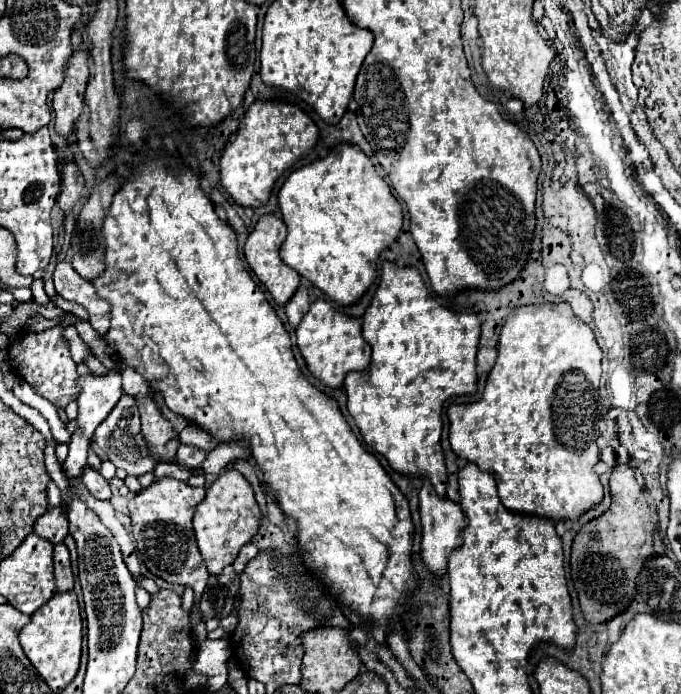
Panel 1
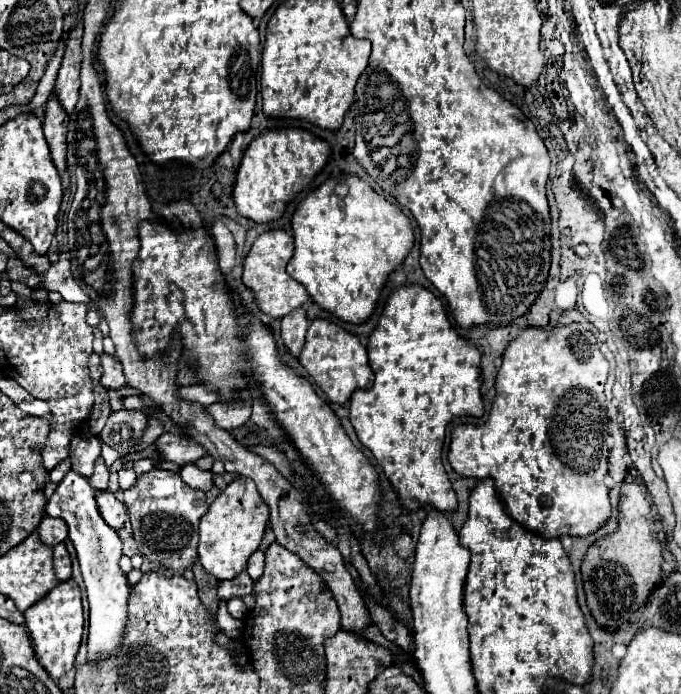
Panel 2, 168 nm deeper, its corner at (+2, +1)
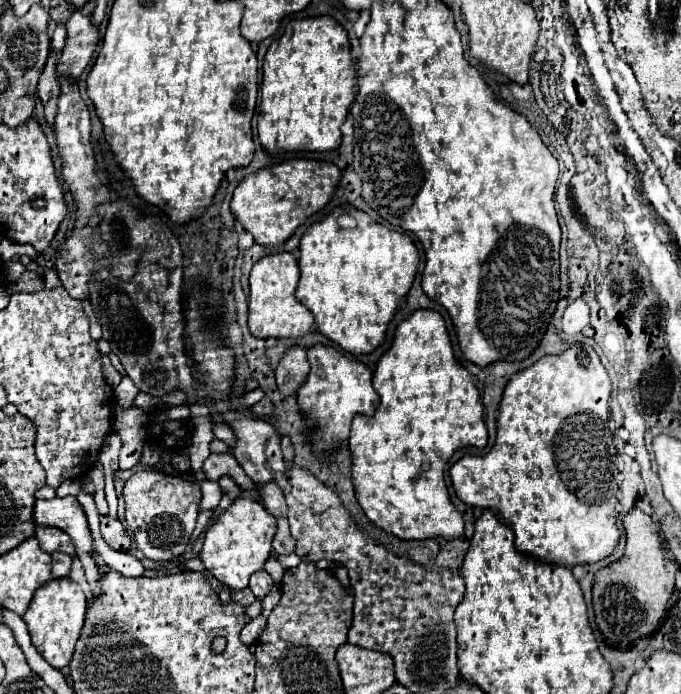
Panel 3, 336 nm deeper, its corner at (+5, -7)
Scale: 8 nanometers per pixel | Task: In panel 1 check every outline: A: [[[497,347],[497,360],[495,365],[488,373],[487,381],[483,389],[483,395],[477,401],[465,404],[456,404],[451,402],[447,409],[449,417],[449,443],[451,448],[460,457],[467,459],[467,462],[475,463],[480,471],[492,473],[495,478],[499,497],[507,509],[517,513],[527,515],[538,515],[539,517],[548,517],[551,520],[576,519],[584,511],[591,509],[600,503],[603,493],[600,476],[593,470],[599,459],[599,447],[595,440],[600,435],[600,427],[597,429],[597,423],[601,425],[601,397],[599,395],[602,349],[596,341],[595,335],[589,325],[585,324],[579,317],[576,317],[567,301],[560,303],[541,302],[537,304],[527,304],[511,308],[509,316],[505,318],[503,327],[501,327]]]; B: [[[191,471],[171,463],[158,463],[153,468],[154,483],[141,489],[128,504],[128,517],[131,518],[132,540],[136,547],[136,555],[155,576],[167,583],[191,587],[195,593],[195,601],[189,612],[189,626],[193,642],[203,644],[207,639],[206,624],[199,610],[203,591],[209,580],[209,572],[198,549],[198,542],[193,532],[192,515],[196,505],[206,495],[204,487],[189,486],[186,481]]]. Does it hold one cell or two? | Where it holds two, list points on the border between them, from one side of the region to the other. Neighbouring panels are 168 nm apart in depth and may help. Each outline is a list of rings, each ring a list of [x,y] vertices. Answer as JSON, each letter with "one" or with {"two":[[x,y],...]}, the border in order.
{"A":"one","B":{"two":[[154,482],[165,476],[171,476],[185,482]]}}

